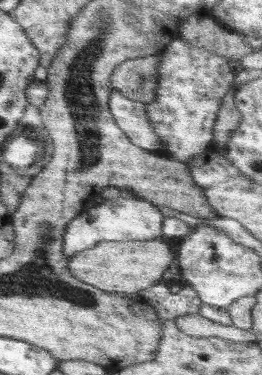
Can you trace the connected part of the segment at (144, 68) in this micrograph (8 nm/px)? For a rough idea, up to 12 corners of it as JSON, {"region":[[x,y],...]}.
{"region":[[158,58],[119,64],[109,86],[136,102],[154,102]]}

